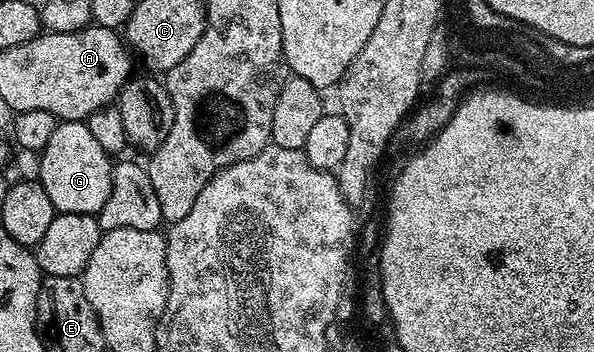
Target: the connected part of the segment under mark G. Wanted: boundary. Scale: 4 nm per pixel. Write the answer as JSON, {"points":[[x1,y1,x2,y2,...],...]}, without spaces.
{"points":[[59,122,56,133,52,133,48,145,44,145,39,159,42,160,38,163,36,179,44,193,48,193,55,212,97,216,98,211,104,209,104,201,108,201,108,193,112,193,112,159,100,149,85,122]]}

